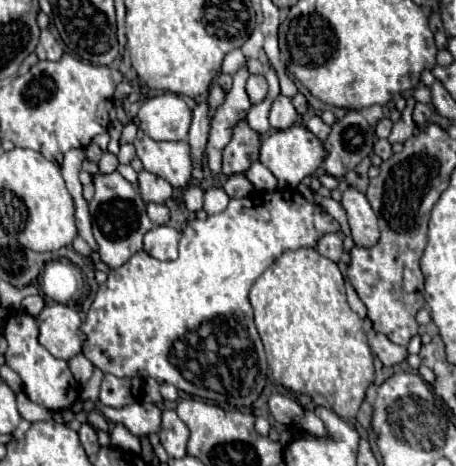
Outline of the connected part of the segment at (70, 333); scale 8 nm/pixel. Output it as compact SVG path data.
M64 304L46 306L36 318L40 326L40 344L60 360L70 360L82 352L86 340L80 330L82 320L78 309Z

